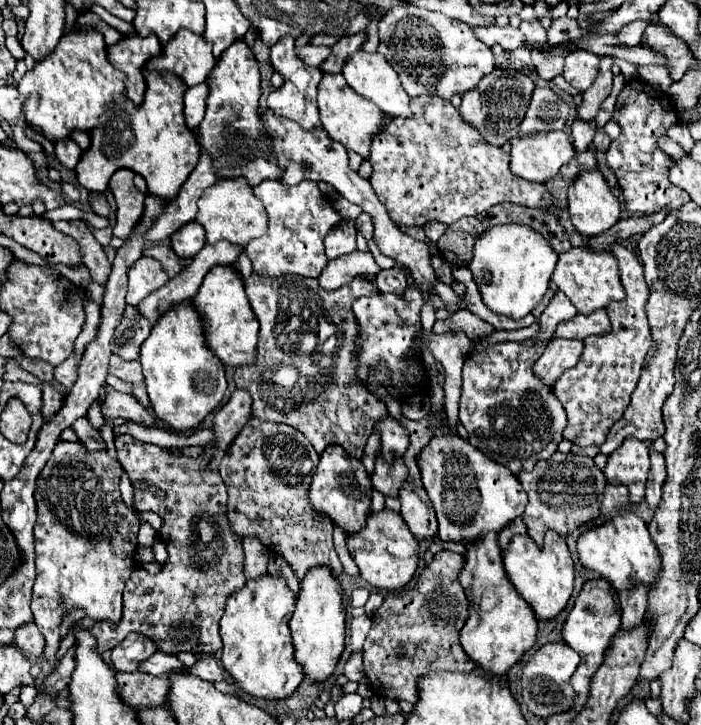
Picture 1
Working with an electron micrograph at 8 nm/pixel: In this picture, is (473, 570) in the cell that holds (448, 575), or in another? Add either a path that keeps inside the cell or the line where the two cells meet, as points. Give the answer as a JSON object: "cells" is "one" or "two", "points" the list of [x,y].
{"cells":"two","points":[[464,556],[465,565],[459,580],[462,587],[466,590],[471,603],[468,611],[468,620],[459,636],[465,653]]}

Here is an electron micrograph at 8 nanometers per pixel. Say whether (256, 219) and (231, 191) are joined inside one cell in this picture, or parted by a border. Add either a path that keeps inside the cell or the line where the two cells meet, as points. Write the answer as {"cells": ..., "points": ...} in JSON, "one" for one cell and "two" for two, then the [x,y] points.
{"cells":"one","points":[[243,208]]}

